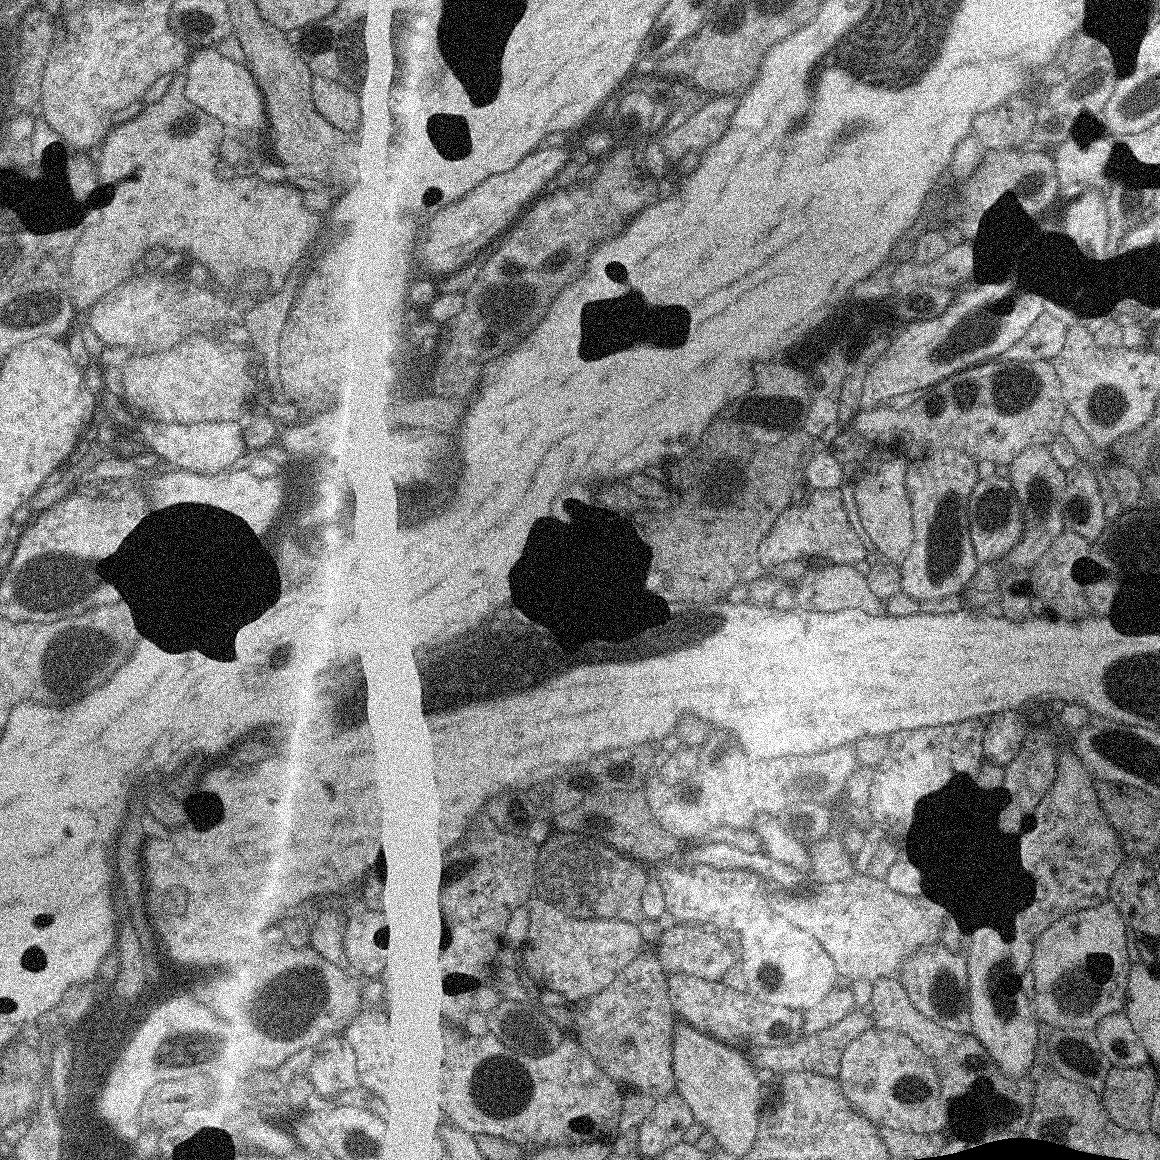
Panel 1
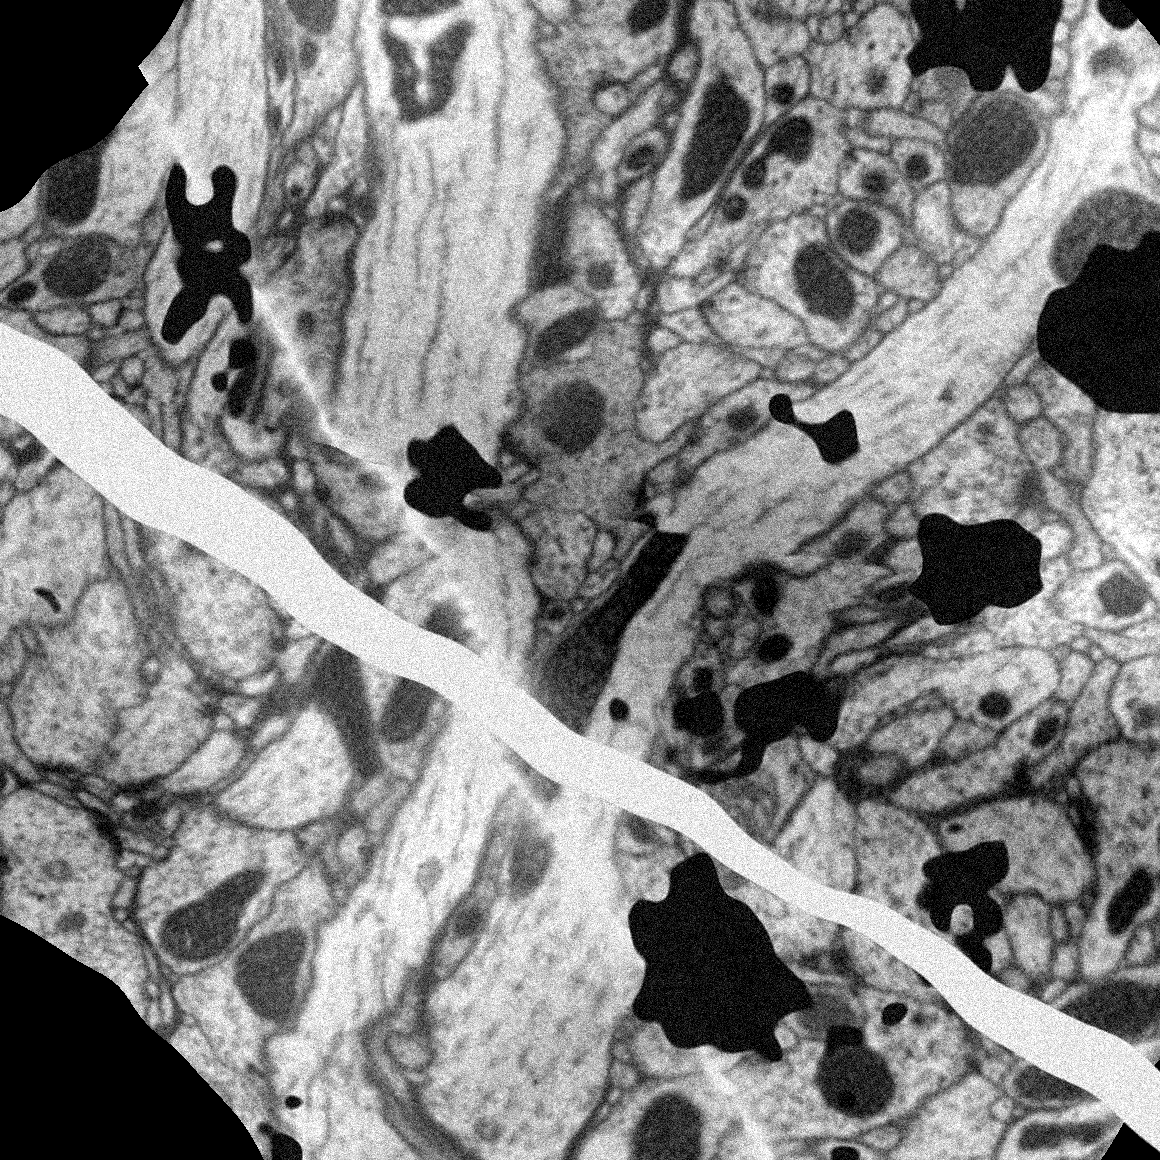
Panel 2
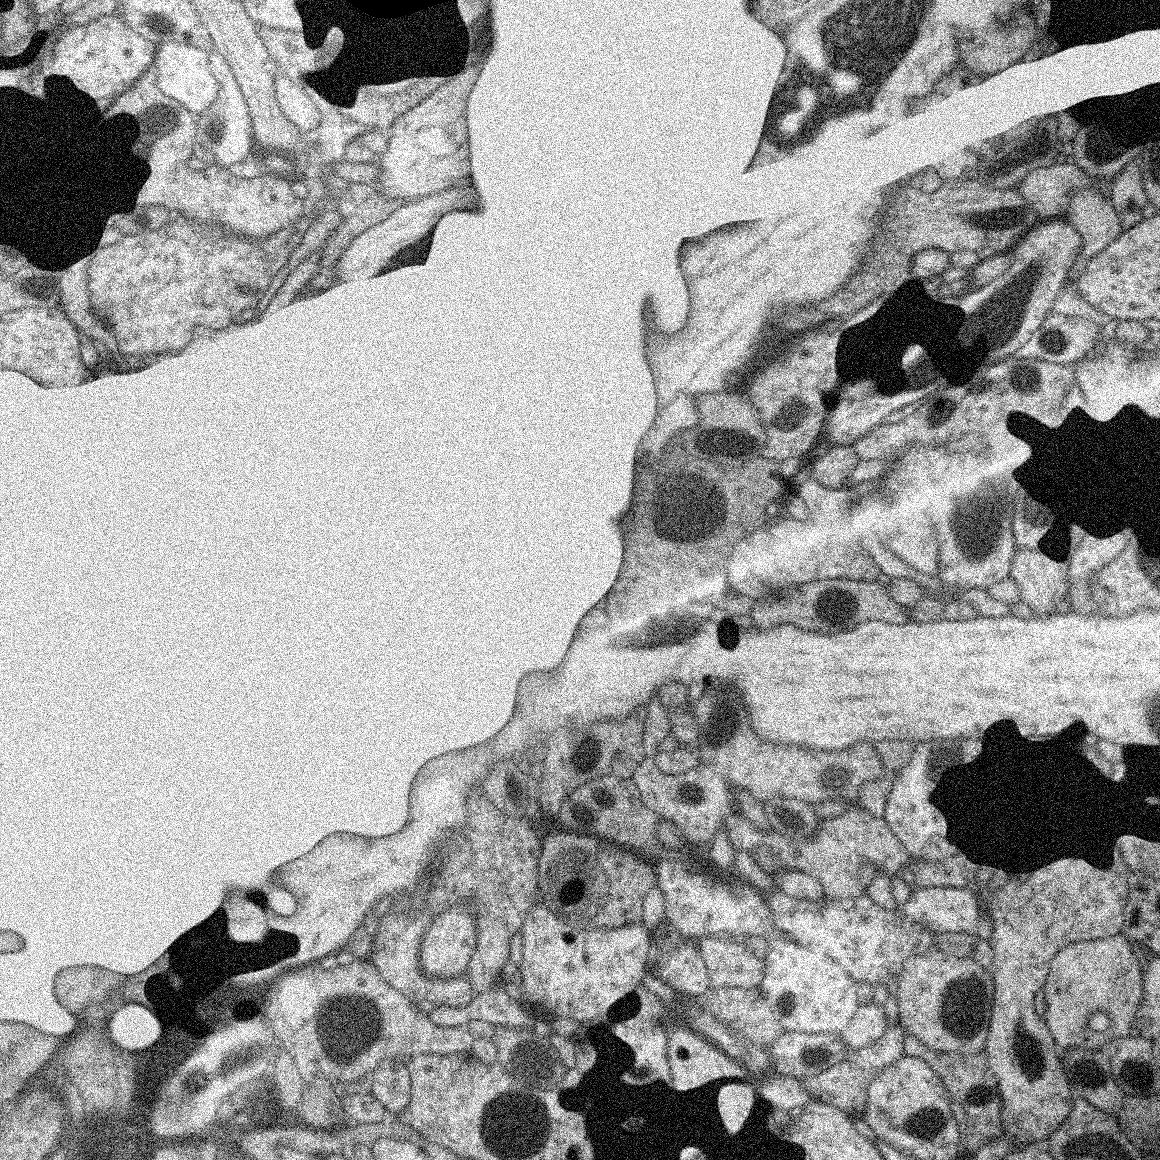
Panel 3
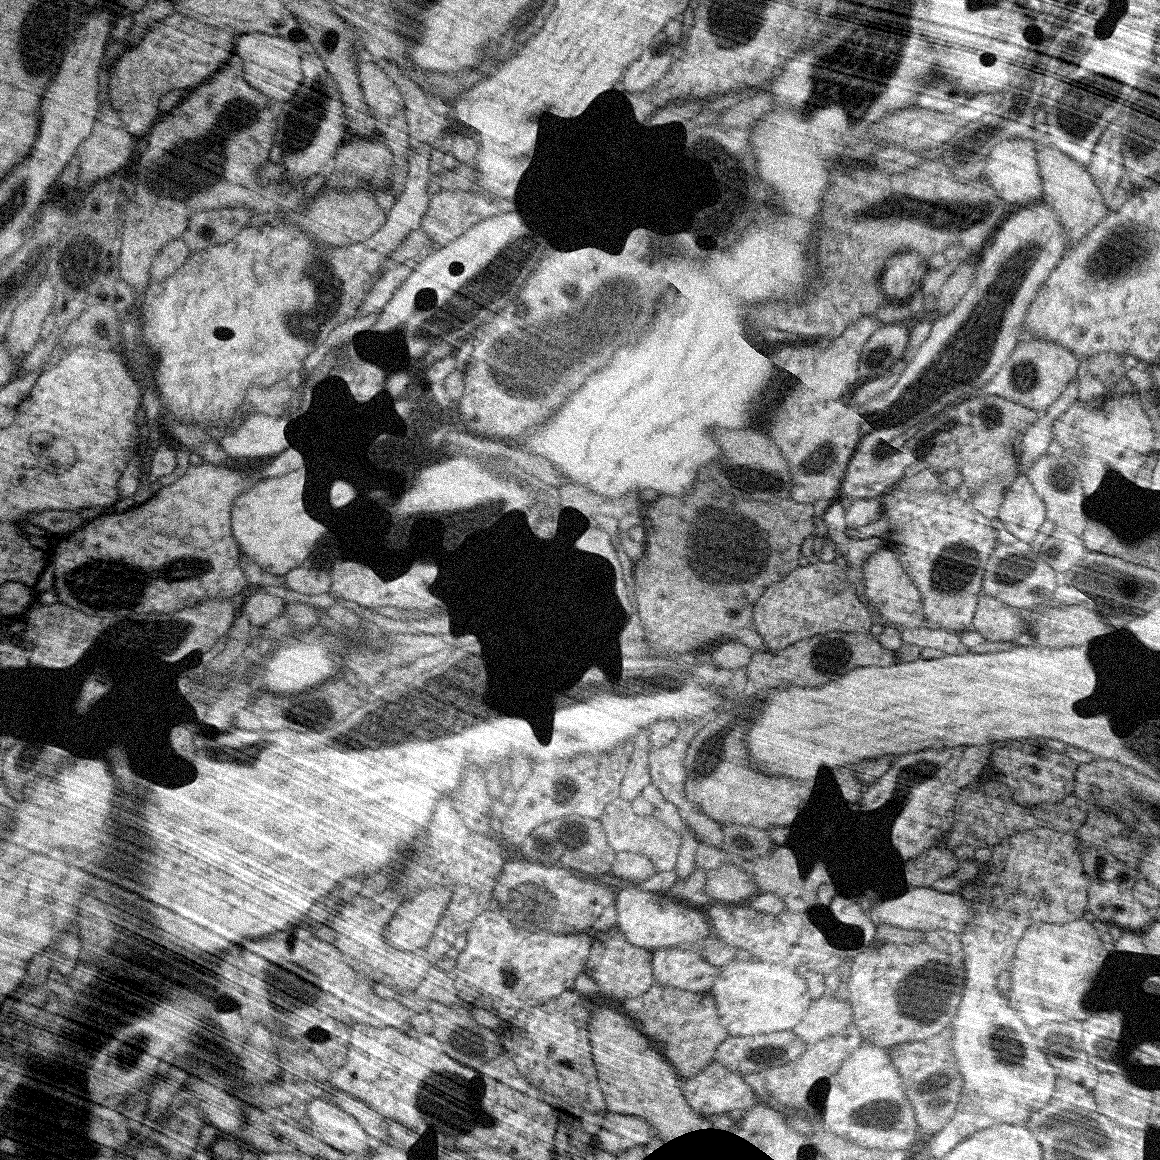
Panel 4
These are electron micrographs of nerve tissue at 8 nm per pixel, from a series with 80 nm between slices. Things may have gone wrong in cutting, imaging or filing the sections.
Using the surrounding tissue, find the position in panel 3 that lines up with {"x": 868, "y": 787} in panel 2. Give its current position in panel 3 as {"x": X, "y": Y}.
{"x": 665, "y": 973}

